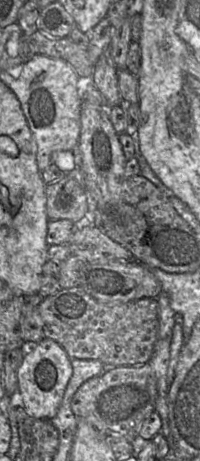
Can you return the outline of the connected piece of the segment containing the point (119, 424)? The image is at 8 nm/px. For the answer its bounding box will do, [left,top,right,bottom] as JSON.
[71,363,157,442]

